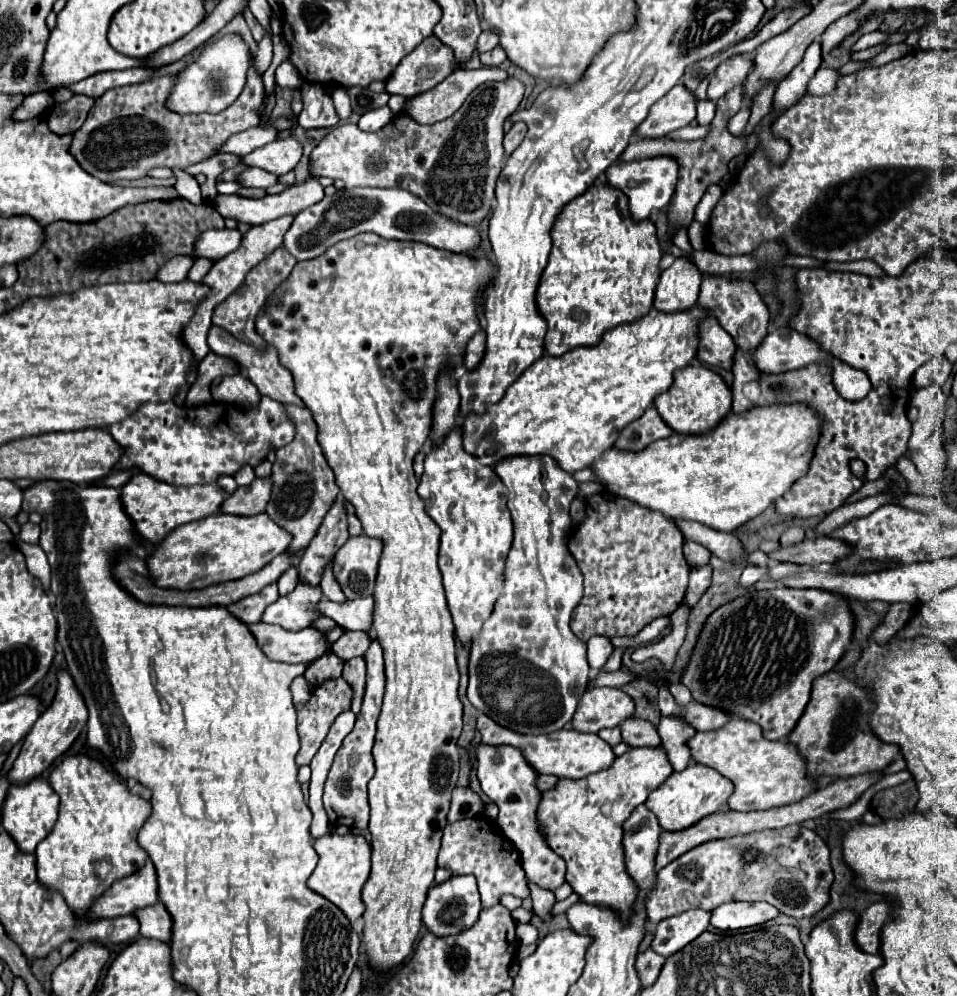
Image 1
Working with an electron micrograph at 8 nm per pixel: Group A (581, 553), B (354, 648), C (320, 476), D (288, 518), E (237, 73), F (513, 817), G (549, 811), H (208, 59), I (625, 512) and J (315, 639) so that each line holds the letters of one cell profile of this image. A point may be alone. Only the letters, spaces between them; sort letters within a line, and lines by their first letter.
A I
B
C D
E H
F
G
J

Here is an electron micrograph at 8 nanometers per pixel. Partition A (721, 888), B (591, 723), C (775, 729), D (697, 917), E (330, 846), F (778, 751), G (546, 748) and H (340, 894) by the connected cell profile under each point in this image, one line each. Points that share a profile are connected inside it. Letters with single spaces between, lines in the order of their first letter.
A
B
C
D
E H
F
G

